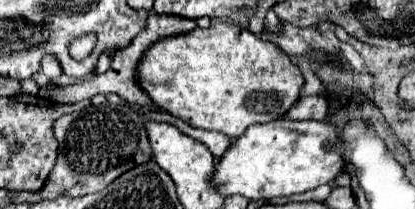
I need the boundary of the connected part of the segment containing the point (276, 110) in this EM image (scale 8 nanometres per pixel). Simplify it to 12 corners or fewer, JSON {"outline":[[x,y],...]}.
{"outline":[[237,24],[165,36],[137,84],[237,138],[281,120],[303,76]]}

